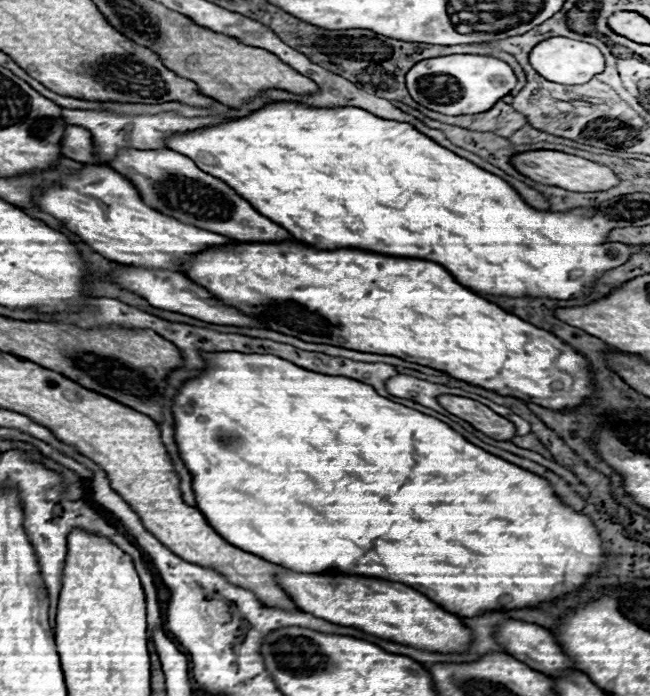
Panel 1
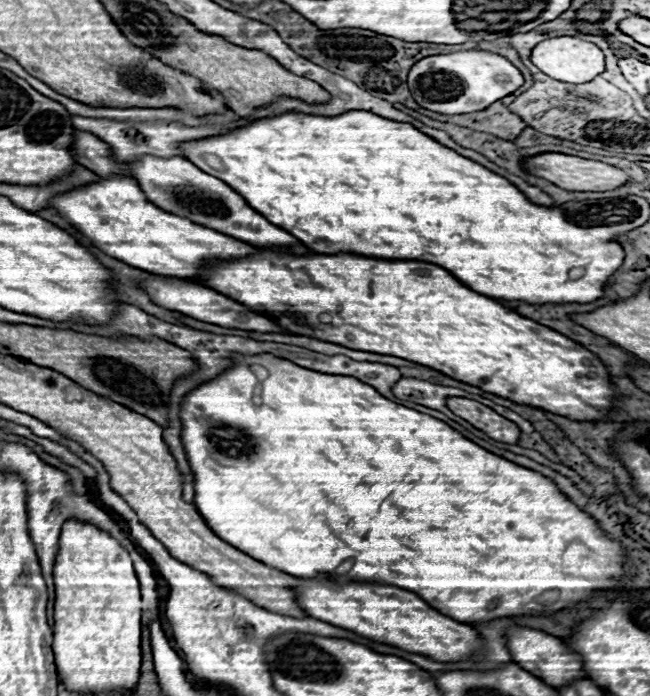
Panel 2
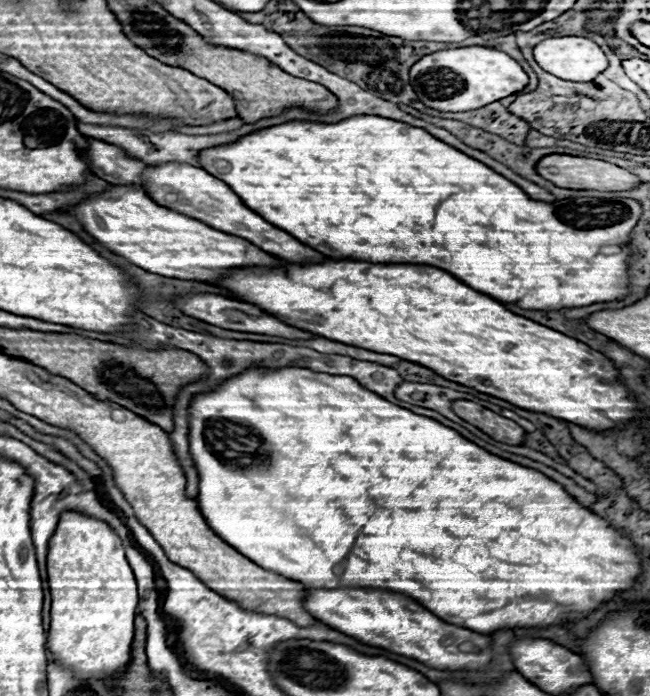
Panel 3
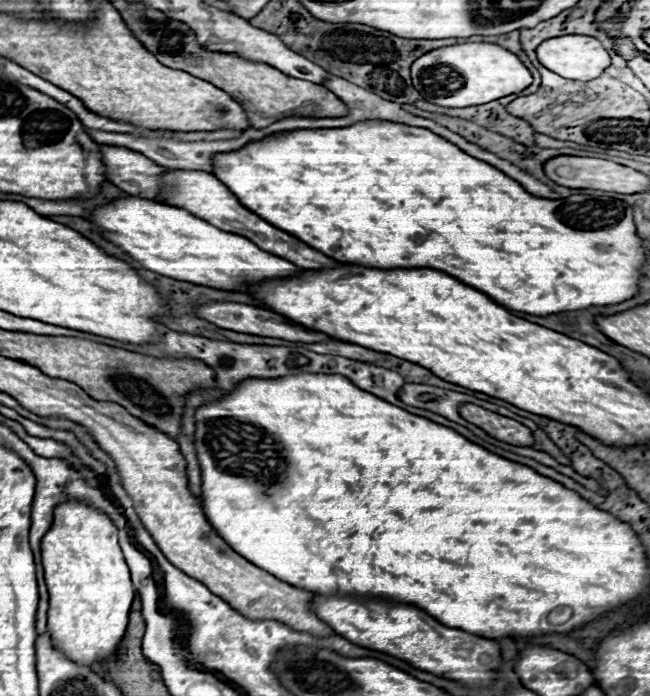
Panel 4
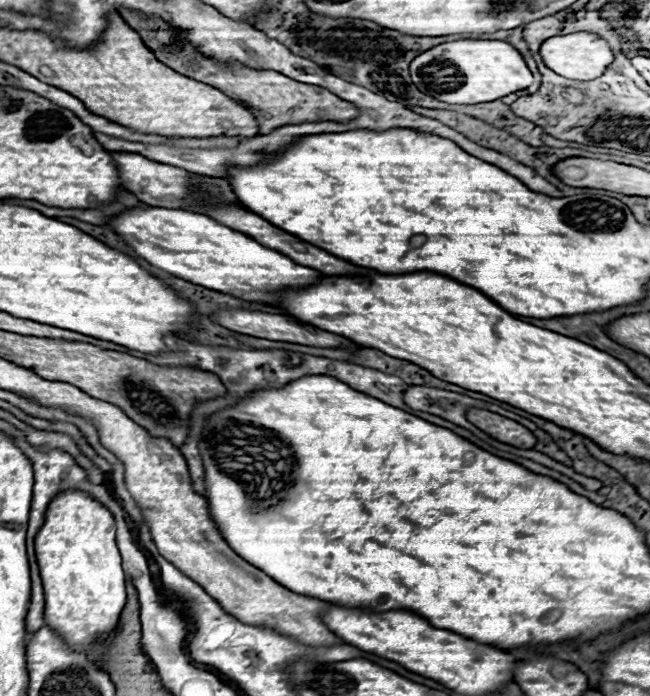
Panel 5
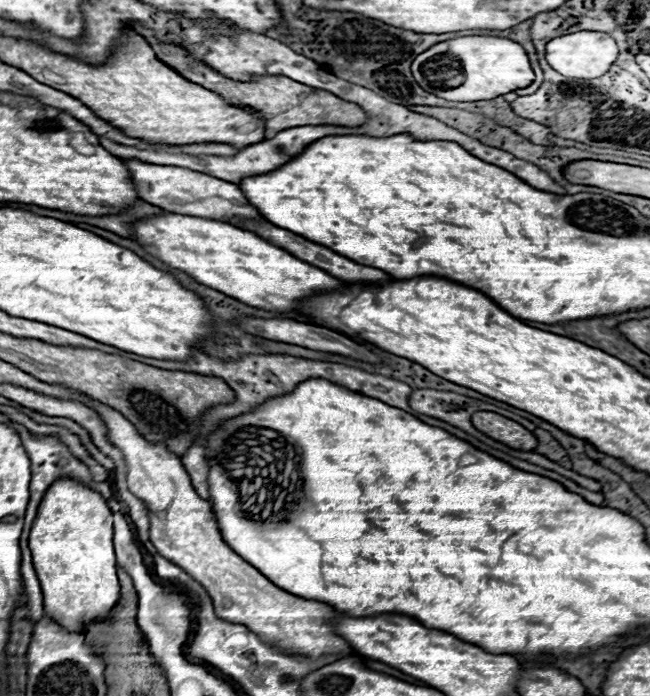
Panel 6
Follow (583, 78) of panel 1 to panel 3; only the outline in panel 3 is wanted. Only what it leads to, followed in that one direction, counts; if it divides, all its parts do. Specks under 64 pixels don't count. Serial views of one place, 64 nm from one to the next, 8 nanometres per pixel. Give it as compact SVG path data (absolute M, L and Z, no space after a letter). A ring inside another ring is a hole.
M584 36L542 40L534 48L534 58L546 72L570 82L590 82L608 68L602 48Z

